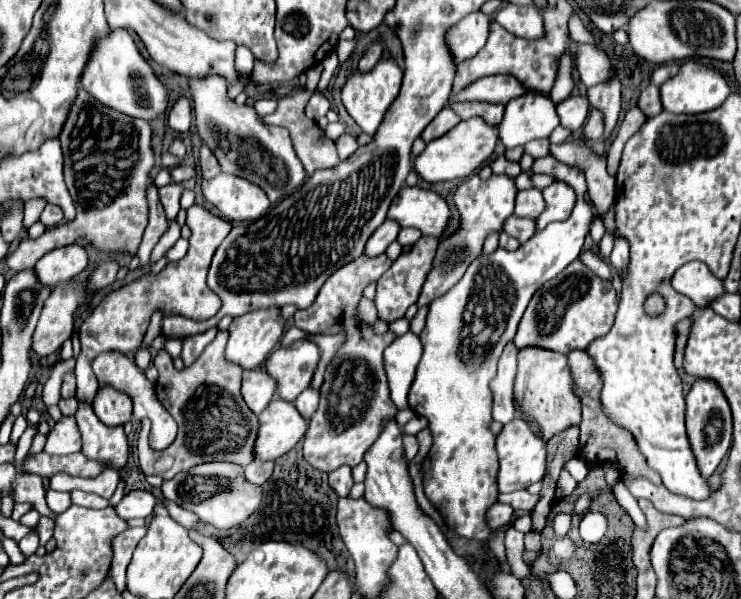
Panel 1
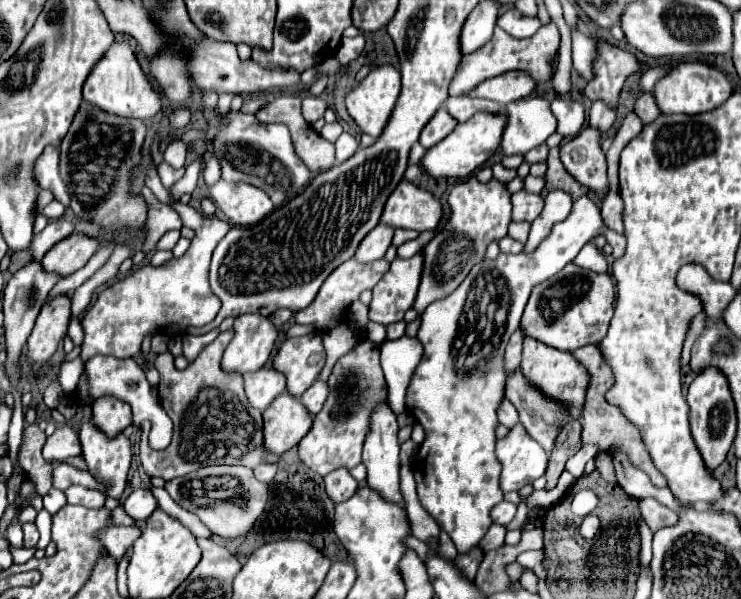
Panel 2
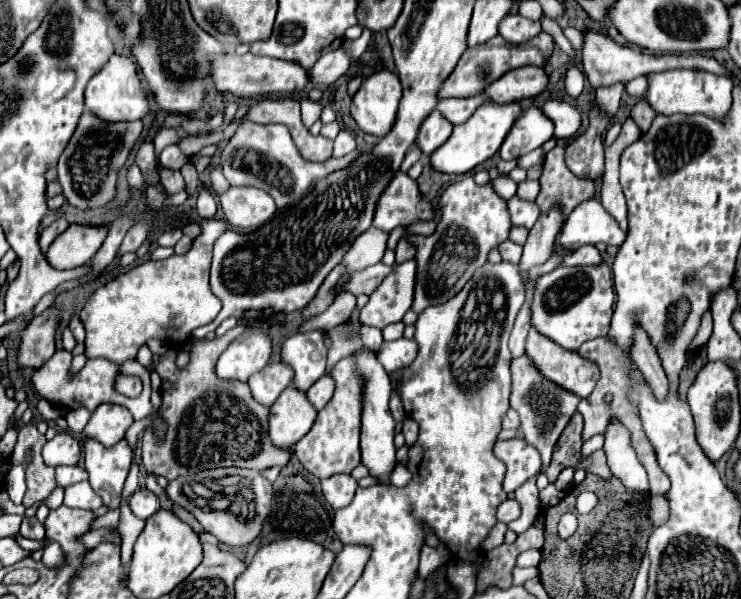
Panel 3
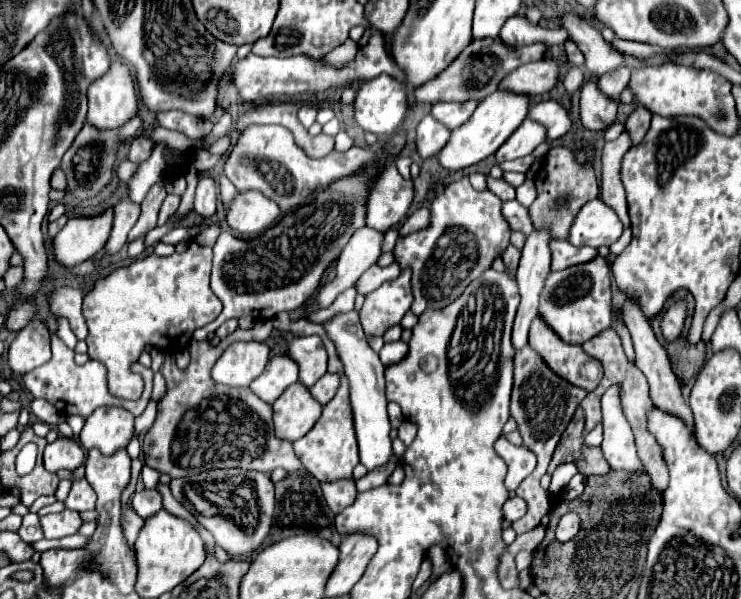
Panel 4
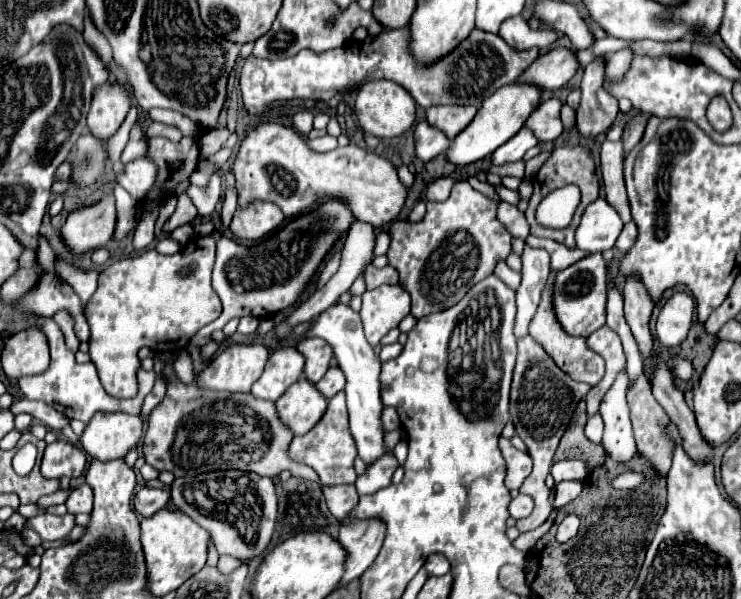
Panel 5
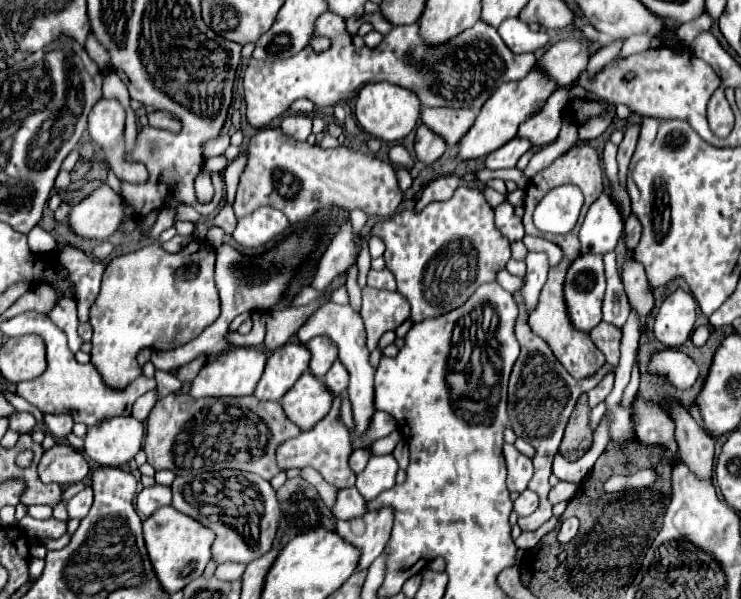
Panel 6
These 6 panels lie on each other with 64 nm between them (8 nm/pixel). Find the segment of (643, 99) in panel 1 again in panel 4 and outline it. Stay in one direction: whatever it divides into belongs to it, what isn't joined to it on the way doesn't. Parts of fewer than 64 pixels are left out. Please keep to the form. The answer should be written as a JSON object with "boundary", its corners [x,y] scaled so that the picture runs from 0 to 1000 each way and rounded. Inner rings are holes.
{"boundary":[[[861,177],[850,194],[848,194],[848,200],[845,200],[845,220],[848,220],[848,227],[850,227],[850,234],[853,234],[853,244],[856,240],[861,240],[866,230],[869,230],[869,224],[874,220],[874,214],[877,214],[877,197],[880,197],[880,190],[872,184],[872,180],[866,180],[866,177]]]}

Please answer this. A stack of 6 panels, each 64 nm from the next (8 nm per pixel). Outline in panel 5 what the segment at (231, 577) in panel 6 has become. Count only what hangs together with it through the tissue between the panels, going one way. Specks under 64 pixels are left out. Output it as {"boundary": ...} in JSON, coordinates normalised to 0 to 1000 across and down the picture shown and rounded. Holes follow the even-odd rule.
{"boundary":[[[297,928],[297,938],[294,938],[294,952],[300,958],[313,958],[318,948],[324,948],[327,938],[324,935],[316,935],[316,932],[308,932],[308,928]]]}

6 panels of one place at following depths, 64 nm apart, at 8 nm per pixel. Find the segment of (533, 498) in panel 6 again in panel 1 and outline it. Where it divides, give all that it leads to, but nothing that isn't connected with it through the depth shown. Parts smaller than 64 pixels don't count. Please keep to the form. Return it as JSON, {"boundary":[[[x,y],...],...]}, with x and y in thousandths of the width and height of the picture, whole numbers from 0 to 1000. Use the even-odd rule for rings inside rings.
{"boundary":[[[667,841],[661,851],[659,851],[659,878],[661,881],[675,881],[680,875],[686,875],[686,868],[691,865],[691,845],[688,841]]]}

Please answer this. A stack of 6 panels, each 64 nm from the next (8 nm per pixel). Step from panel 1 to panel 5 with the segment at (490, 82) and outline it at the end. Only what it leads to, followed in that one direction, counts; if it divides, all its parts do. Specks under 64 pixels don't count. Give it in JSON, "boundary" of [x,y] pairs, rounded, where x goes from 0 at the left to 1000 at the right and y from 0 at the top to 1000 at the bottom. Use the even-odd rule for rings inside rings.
{"boundary":[[[750,77],[742,87],[726,93],[699,137],[715,137],[734,150],[753,150],[767,140],[783,114],[785,110],[775,83]]]}

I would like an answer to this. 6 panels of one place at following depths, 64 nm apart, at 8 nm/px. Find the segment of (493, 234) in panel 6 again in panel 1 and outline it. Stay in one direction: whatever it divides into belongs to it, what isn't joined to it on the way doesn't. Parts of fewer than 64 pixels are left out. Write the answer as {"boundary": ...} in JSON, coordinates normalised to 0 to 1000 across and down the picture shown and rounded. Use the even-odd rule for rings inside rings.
{"boundary":[[[637,290],[626,307],[621,307],[615,314],[610,331],[613,331],[613,341],[621,354],[621,377],[610,394],[594,397],[583,451],[578,454],[578,464],[570,477],[564,504],[561,504],[564,514],[578,511],[583,501],[599,494],[626,461],[632,441],[637,441],[637,434],[642,434],[650,424],[650,411],[653,411],[656,394],[661,387],[672,387],[672,391],[677,387],[680,371],[686,367],[686,361],[691,361],[696,321],[699,317],[696,317],[691,297],[669,294],[669,290],[664,290],[659,301],[648,301],[642,290]]]}

